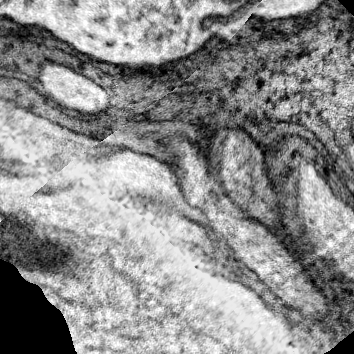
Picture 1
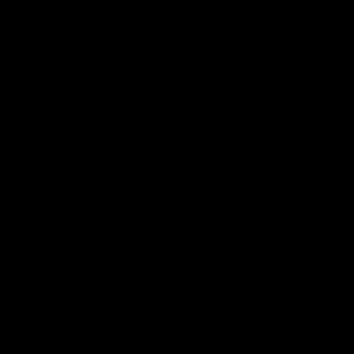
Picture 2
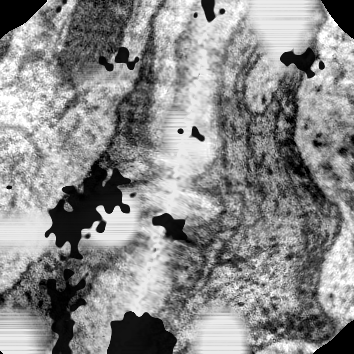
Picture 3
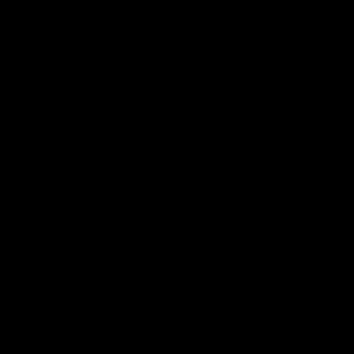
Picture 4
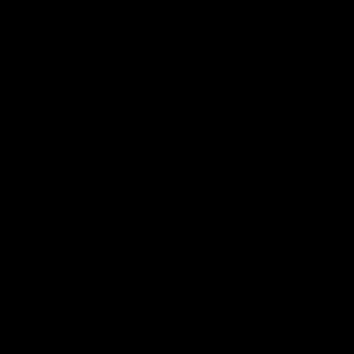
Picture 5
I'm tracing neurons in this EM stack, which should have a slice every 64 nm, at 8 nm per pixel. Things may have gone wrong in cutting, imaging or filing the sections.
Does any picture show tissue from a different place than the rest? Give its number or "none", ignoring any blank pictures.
none

